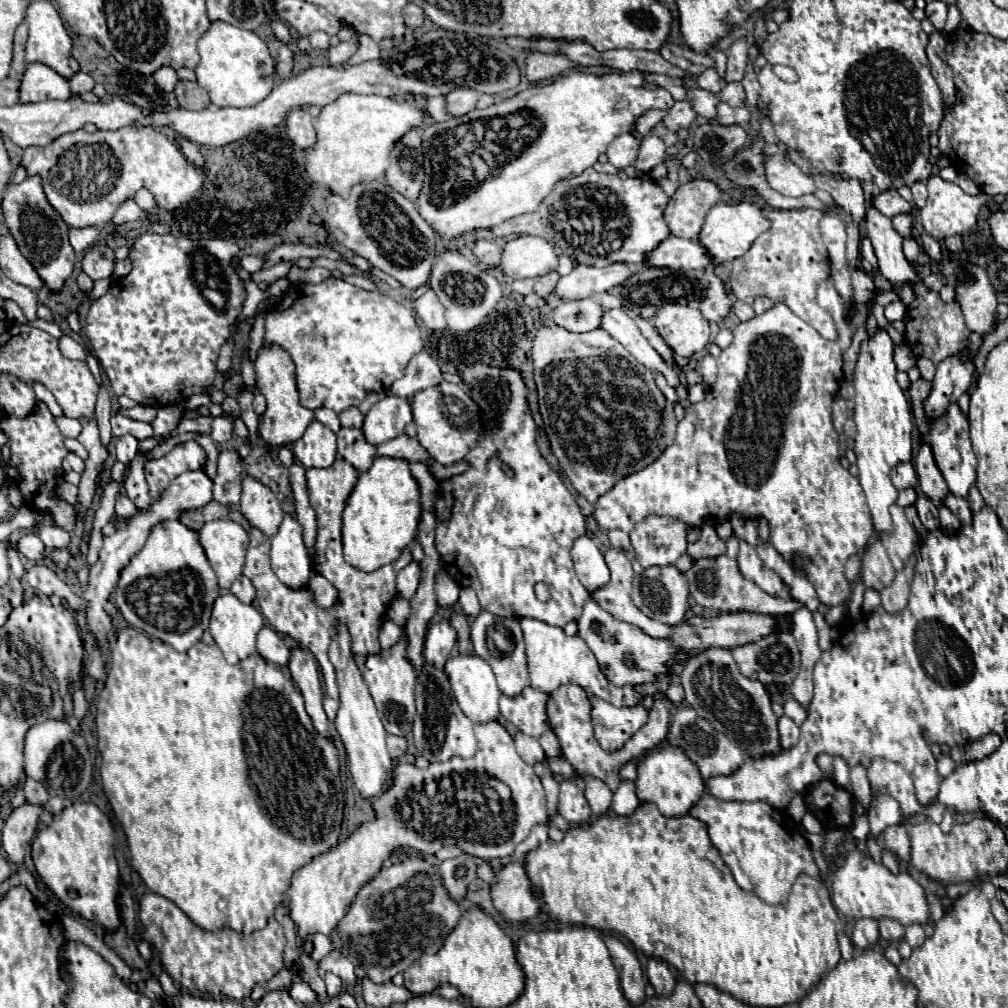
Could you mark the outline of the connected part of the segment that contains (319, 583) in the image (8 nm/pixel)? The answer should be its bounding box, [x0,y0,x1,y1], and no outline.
[309,571,337,609]

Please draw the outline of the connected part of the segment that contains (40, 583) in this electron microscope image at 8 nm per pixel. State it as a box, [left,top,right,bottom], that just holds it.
[27,565,83,611]

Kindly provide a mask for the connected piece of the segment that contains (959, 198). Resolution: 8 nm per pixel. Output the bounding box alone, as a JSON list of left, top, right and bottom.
[921,175,991,239]

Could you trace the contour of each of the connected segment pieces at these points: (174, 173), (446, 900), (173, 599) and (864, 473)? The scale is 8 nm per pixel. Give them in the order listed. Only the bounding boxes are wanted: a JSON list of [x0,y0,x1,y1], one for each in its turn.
[[21,127,205,227],[331,857,461,983],[115,521,217,651],[855,331,913,533]]

